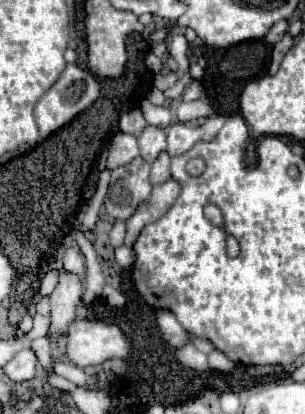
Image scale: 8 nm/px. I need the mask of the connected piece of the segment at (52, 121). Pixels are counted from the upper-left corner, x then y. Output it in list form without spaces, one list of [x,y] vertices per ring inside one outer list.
[[[68,64],[66,70],[62,72],[62,76],[56,80],[56,84],[34,106],[34,116],[36,116],[42,138],[56,132],[70,120],[74,120],[82,110],[90,108],[98,96],[100,96],[100,82],[94,78],[94,74],[88,70],[82,70],[76,64]]]

